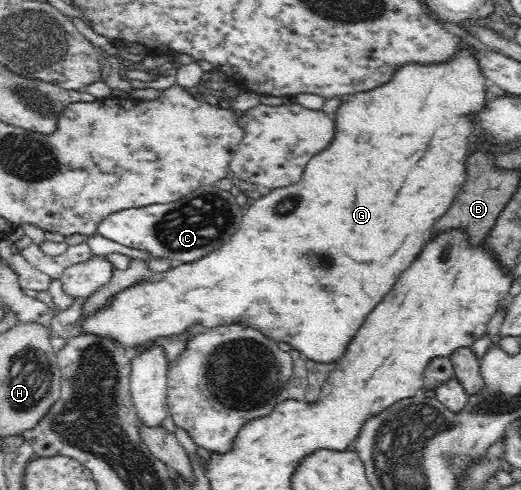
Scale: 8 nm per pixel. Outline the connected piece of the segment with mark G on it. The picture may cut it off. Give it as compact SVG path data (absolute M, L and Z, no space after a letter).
M461 49L455 57L451 57L449 62L444 63L411 63L405 64L394 71L390 79L374 90L362 91L359 94L349 95L342 99L341 106L336 111L337 119L334 121L336 130L333 143L326 150L315 154L307 162L306 170L299 182L289 187L273 188L273 192L261 200L257 200L245 214L245 224L243 230L233 238L231 244L225 244L223 248L213 252L193 264L183 264L175 266L163 275L144 280L135 285L135 288L127 288L125 292L118 292L117 295L107 304L97 310L92 315L85 316L82 320L73 324L75 332L79 334L90 334L98 336L111 342L118 342L121 348L126 349L130 356L141 352L134 352L137 347L150 345L157 337L163 335L177 335L184 333L189 329L195 334L203 332L211 327L226 325L227 323L239 323L247 325L253 330L260 331L267 338L274 340L283 346L289 346L292 351L304 354L308 360L317 364L337 364L345 356L349 344L353 338L359 334L363 328L365 320L369 314L385 300L385 296L391 294L395 284L399 282L401 274L407 272L407 268L413 266L413 254L421 254L421 246L425 242L431 242L435 234L435 224L437 220L447 214L447 210L453 206L457 196L463 192L469 183L470 175L468 172L467 160L475 151L477 142L471 141L471 135L474 134L474 126L471 126L470 118L466 117L469 110L475 110L483 106L486 92L490 87L485 77L477 70L477 64L474 64L473 57L468 50Z

